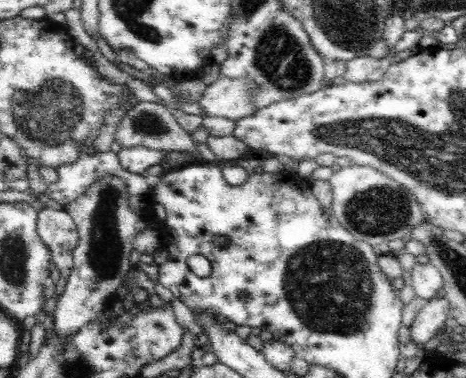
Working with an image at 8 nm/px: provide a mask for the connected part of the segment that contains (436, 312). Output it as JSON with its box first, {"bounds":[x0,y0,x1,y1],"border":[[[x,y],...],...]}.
{"bounds":[409,296,449,347],"border":[[[445,296],[431,298],[426,300],[417,313],[415,319],[409,326],[411,342],[422,347],[429,342],[441,329],[444,329],[444,323],[449,313],[449,300]]]}

